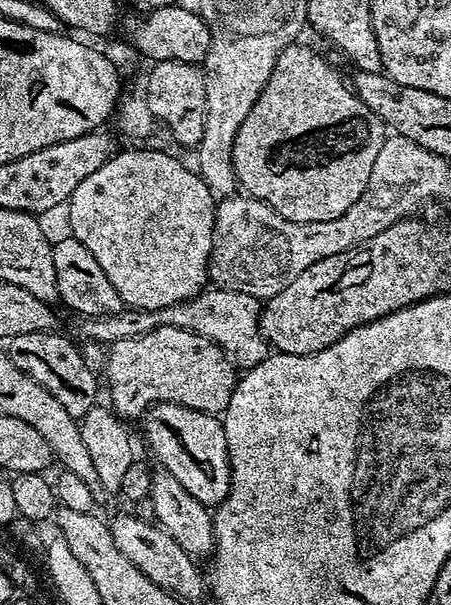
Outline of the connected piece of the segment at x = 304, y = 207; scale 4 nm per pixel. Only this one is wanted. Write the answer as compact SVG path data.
M300 45L287 46L282 52L282 56L278 56L278 60L274 64L274 72L270 72L270 80L266 84L266 88L262 88L254 108L250 108L250 116L246 116L246 120L242 120L242 128L238 128L238 136L234 136L232 152L234 172L239 189L247 197L265 202L271 210L278 212L286 220L291 222L338 220L338 216L342 216L342 212L346 212L346 208L350 208L350 204L354 204L354 200L358 200L358 196L362 196L362 192L366 192L366 184L370 184L370 171L374 168L374 159L378 157L378 151L382 149L386 137L386 127L382 120L378 120L378 116L374 116L374 112L370 112L370 108L366 108L366 104L356 95L356 91L352 89L346 78L343 78L318 51Z

